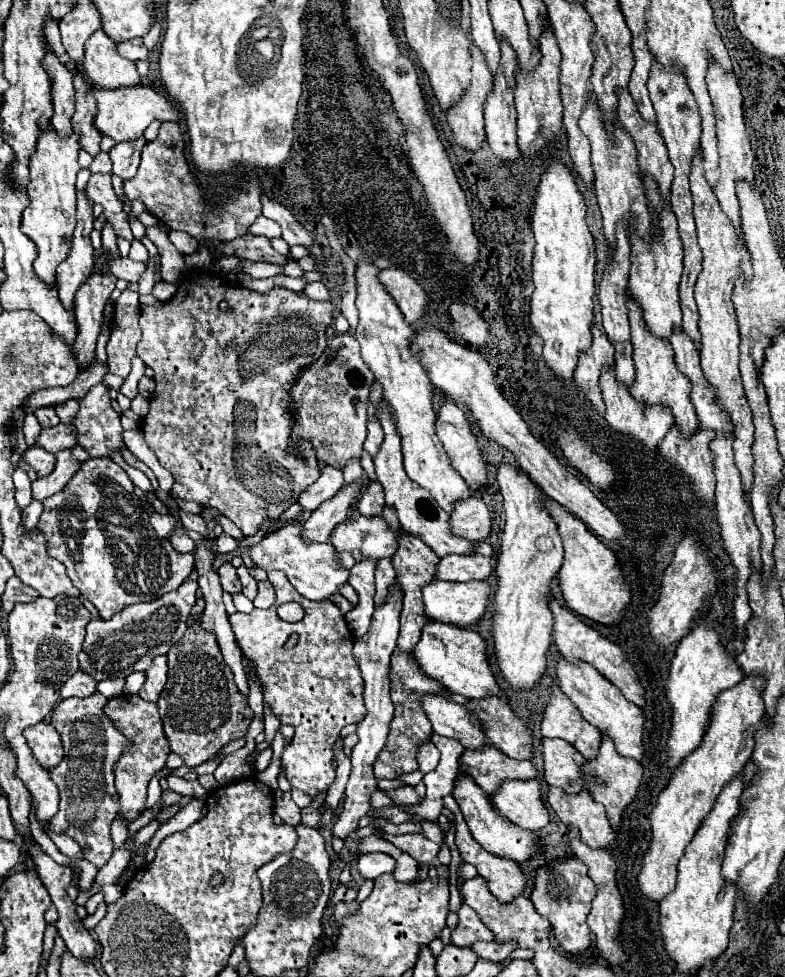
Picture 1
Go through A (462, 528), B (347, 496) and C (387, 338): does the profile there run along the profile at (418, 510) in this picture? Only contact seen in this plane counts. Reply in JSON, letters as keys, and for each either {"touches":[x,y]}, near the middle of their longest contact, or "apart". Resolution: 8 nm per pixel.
{"A":{"touches":[457,534]},"B":"apart","C":{"touches":[403,462]}}

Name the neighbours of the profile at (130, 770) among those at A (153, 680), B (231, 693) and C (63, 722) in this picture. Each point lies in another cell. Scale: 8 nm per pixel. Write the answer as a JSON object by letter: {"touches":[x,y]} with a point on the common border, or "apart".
{"A":{"touches":[145,700]},"B":{"touches":[163,731]},"C":{"touches":[120,755]}}

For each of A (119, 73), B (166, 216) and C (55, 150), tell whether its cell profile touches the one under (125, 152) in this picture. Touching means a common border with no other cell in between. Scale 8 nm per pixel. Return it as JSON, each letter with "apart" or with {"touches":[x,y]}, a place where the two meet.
{"A":"apart","B":{"touches":[139,163]},"C":"apart"}

